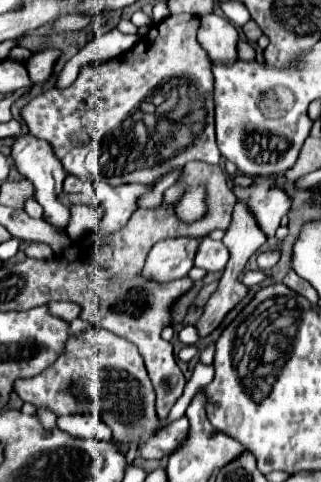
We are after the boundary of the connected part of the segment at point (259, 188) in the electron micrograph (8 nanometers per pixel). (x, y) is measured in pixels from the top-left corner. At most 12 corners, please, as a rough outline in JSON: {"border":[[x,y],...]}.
{"border":[[255,179],[235,193],[271,241],[289,197],[275,179]]}

